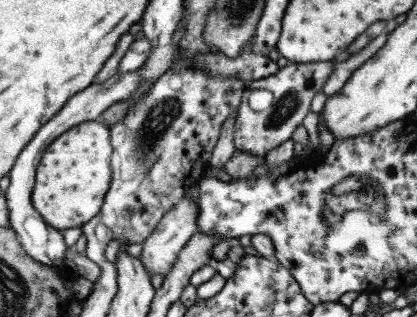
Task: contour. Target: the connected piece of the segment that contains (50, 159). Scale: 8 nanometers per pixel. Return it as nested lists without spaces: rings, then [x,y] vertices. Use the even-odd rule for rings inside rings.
[[[94,120],[81,122],[57,136],[43,151],[31,192],[32,206],[53,230],[81,227],[98,213],[110,184],[109,127]]]

